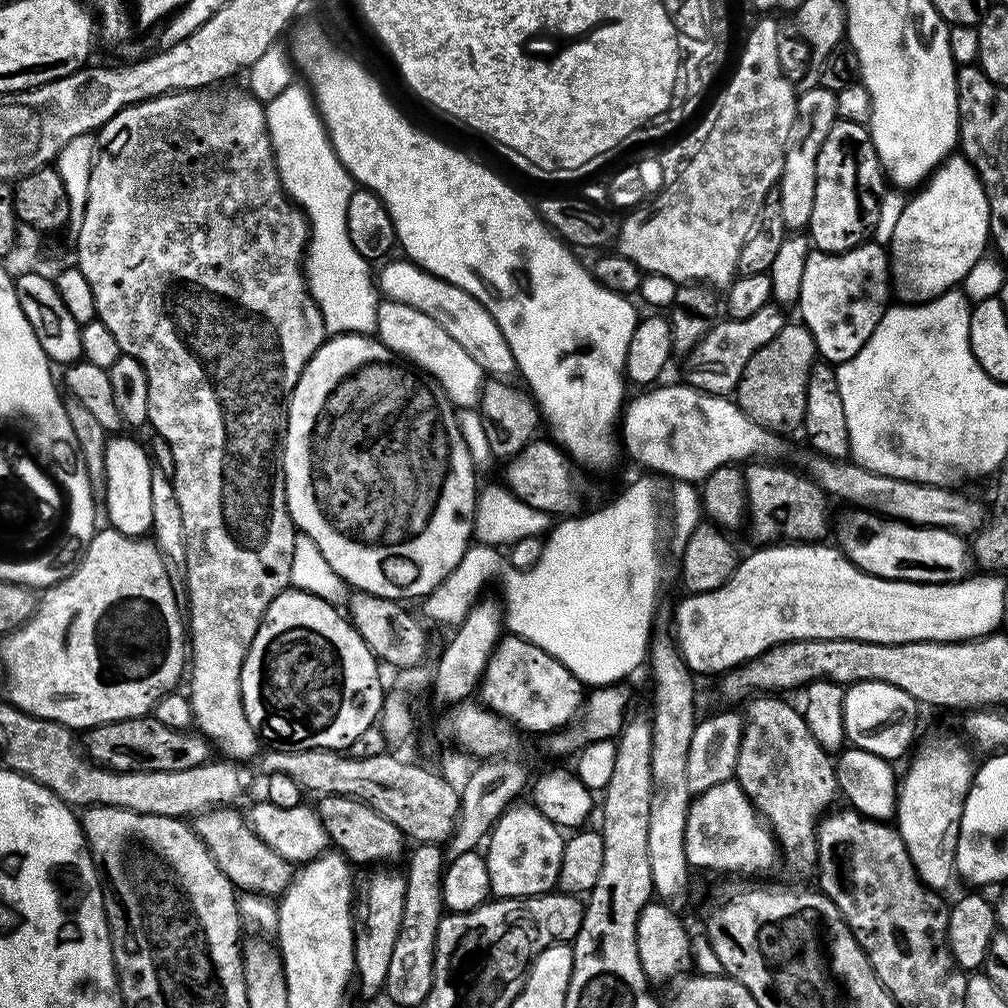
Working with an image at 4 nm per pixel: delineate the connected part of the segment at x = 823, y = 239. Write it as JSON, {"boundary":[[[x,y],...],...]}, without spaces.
{"boundary":[[[837,119],[836,125],[826,134],[822,150],[818,150],[816,163],[816,185],[814,186],[814,210],[810,210],[807,235],[817,252],[845,252],[865,243],[873,235],[873,228],[879,218],[879,208],[885,195],[886,173],[880,167],[880,159],[872,141],[871,131],[863,124]]]}

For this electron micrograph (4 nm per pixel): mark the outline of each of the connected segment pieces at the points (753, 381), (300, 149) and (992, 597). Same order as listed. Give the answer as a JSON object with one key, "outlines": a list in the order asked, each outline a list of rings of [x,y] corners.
{"outlines":[[[[785,322],[766,346],[746,362],[742,378],[736,383],[734,402],[758,426],[773,434],[792,432],[804,423],[810,365],[817,359],[816,343],[802,322]]],[[[292,82],[288,88],[282,90],[273,101],[266,104],[266,115],[268,118],[268,136],[272,139],[272,154],[276,158],[276,169],[280,175],[280,181],[284,187],[284,191],[288,194],[288,199],[292,201],[295,207],[304,213],[310,235],[306,245],[306,259],[303,261],[302,268],[306,273],[306,283],[308,291],[311,292],[316,305],[320,307],[320,317],[324,320],[324,331],[328,334],[372,334],[377,331],[378,325],[376,320],[376,311],[378,305],[378,288],[374,283],[374,272],[370,269],[369,261],[362,258],[362,254],[358,254],[354,250],[354,246],[350,246],[350,236],[346,234],[346,202],[350,202],[350,194],[354,191],[354,181],[352,175],[348,173],[342,166],[342,162],[336,156],[336,152],[332,149],[332,142],[328,139],[328,134],[324,126],[324,121],[320,119],[319,111],[314,103],[313,97],[310,95],[307,87],[299,88],[298,83]]],[[[780,542],[775,546],[760,546],[748,557],[741,559],[732,576],[722,586],[709,588],[685,595],[685,600],[676,608],[676,636],[674,643],[683,657],[688,671],[717,672],[723,674],[729,672],[737,664],[744,664],[747,660],[768,652],[776,644],[784,644],[788,640],[857,640],[858,642],[878,642],[879,644],[909,644],[910,642],[922,642],[923,640],[942,640],[945,642],[959,642],[962,640],[976,640],[980,637],[995,633],[1000,623],[1004,620],[1004,584],[995,575],[988,574],[985,580],[953,580],[947,584],[915,584],[909,580],[887,580],[881,576],[872,576],[856,567],[839,547],[828,542]]]]}

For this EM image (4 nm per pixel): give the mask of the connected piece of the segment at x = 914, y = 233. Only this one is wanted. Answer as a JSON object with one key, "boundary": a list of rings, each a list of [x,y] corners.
{"boundary":[[[949,156],[920,190],[921,192],[912,201],[909,199],[901,210],[890,243],[890,284],[895,295],[897,292],[902,298],[901,301],[909,304],[922,304],[926,300],[941,296],[943,292],[953,291],[985,255],[984,247],[989,247],[990,244],[988,227],[992,211],[988,205],[986,190],[974,166],[965,156]]]}

